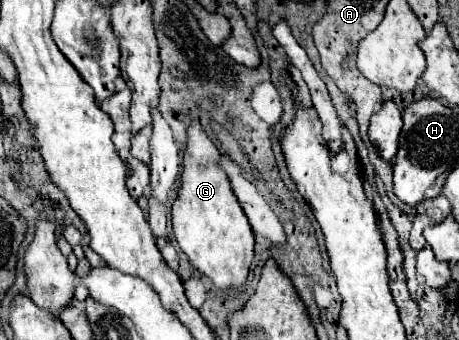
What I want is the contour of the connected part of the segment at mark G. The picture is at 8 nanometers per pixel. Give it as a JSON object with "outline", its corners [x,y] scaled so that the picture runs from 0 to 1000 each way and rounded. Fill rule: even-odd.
{"outline":[[[425,350],[407,374],[407,432],[399,456],[399,509],[386,585],[377,591],[377,679],[390,726],[416,779],[447,803],[468,844],[525,844],[551,768],[551,679],[503,562],[503,538],[477,485],[481,450]]]}

